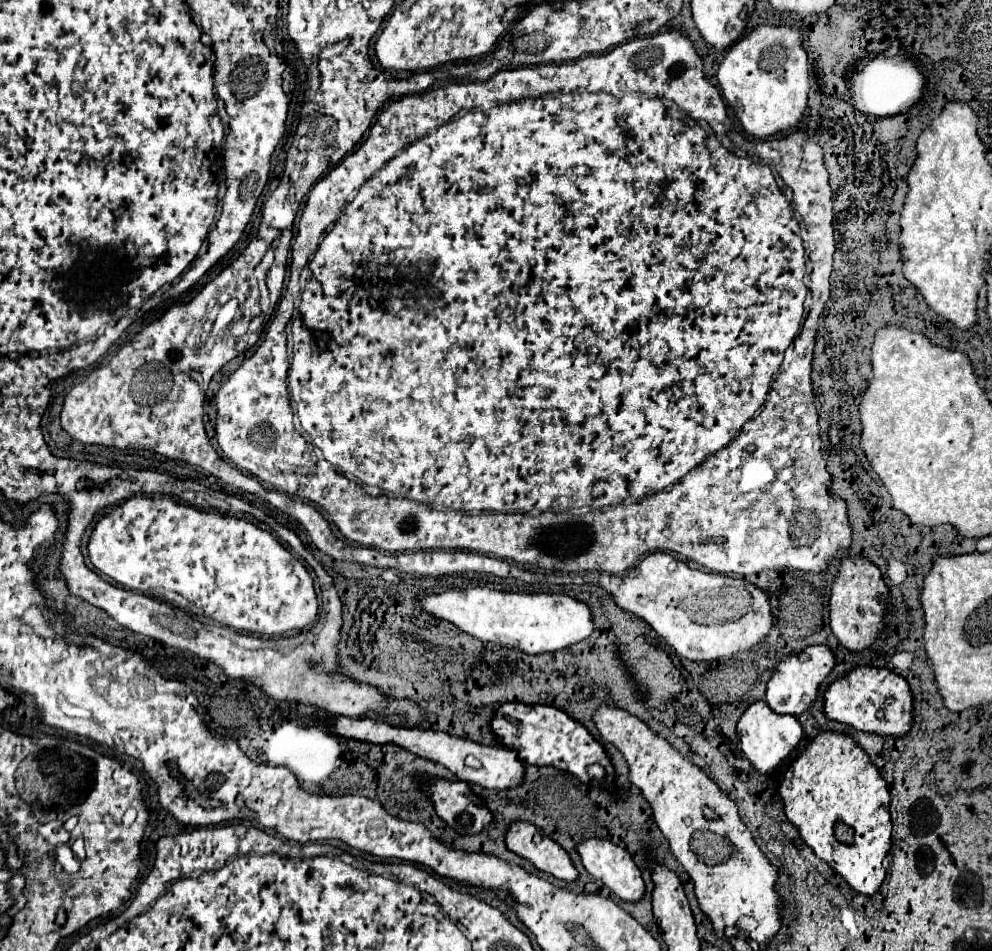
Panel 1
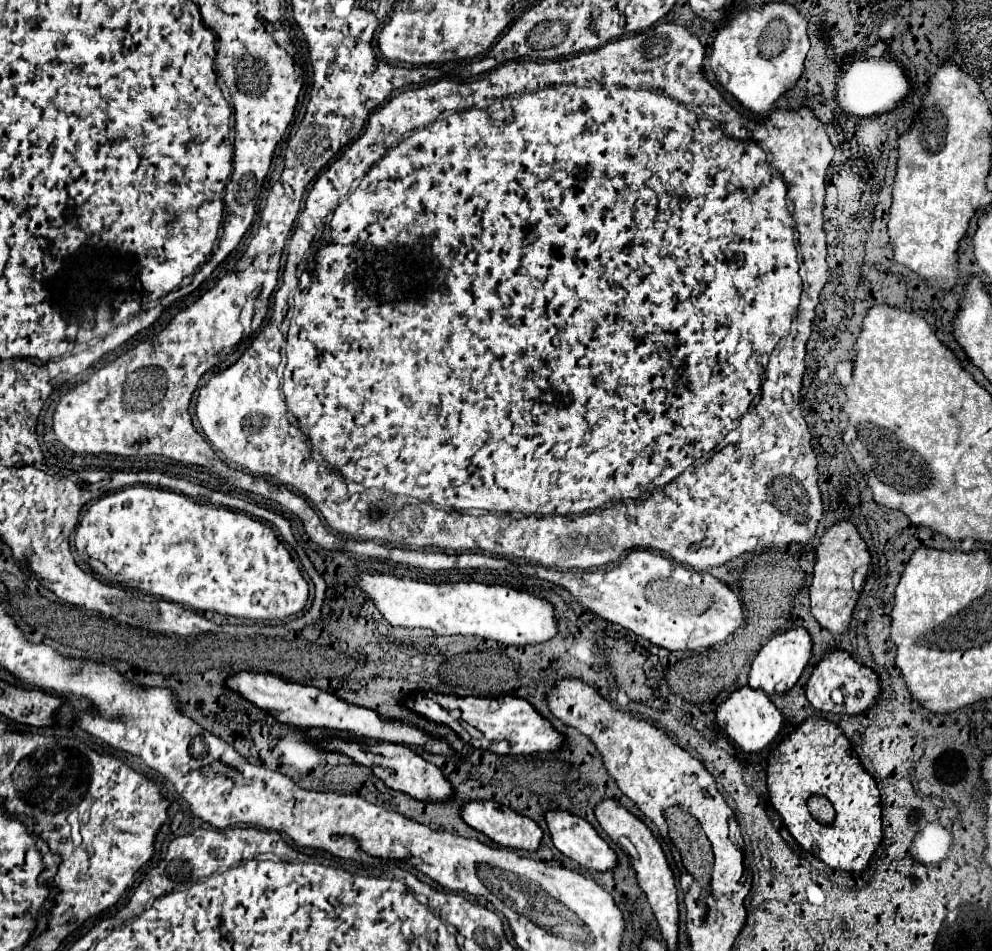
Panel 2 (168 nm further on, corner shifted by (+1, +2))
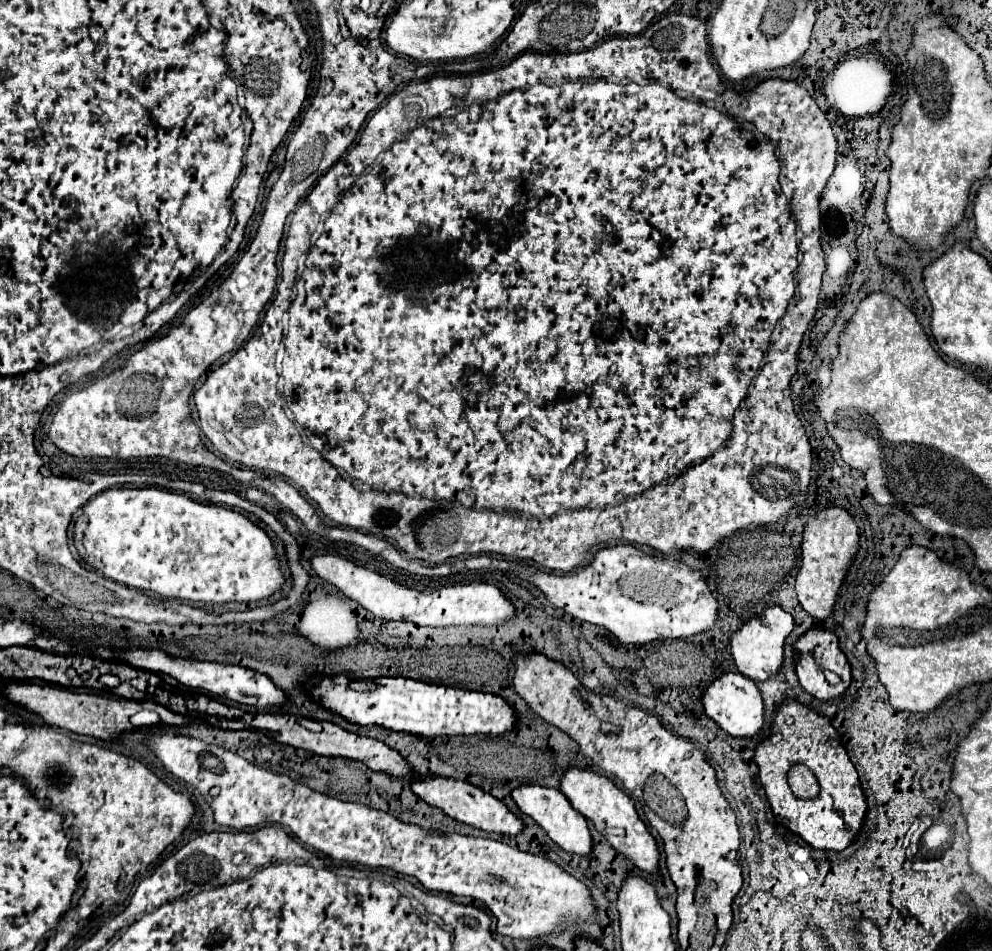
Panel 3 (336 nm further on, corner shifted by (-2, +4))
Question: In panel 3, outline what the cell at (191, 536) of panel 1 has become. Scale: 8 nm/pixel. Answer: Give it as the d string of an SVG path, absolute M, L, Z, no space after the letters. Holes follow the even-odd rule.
M155 487L107 489L99 493L83 507L81 519L75 521L73 539L83 561L97 567L107 579L193 603L255 603L279 591L285 581L271 539L247 517L219 505L197 503L181 493L169 493Z

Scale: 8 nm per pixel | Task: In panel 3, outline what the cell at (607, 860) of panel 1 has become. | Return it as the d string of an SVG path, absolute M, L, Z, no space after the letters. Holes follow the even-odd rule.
M521 785L517 789L511 791L511 799L517 803L519 811L529 815L541 829L547 831L547 835L567 853L575 853L575 855L591 855L593 849L593 841L591 841L591 833L587 827L587 821L583 819L583 815L579 815L579 811L575 811L569 803L569 799L551 787L541 787L541 785Z

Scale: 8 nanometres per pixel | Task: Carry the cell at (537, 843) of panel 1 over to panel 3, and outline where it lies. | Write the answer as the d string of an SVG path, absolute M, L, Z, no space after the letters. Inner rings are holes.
M423 777L423 779L411 779L411 791L415 795L419 795L419 799L423 799L425 803L441 809L443 813L447 813L449 817L473 825L477 829L483 831L491 831L491 833L503 833L503 835L517 835L523 829L523 823L519 817L515 817L499 799L495 799L493 795L487 795L483 789L473 787L467 781L461 779L453 779L453 777Z

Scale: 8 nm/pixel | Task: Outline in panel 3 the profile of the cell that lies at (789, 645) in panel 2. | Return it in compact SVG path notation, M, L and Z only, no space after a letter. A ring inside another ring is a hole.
M767 607L759 617L749 619L747 623L739 625L735 633L729 637L731 657L739 673L747 675L753 681L765 681L769 675L777 675L783 663L783 641L793 631L795 623L791 613L783 611L781 607Z

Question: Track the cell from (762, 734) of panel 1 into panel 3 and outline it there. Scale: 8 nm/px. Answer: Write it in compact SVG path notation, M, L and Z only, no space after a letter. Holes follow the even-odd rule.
M723 673L707 685L701 693L701 701L707 717L711 717L723 731L733 737L753 737L763 727L763 701L755 681L747 679L741 673Z

